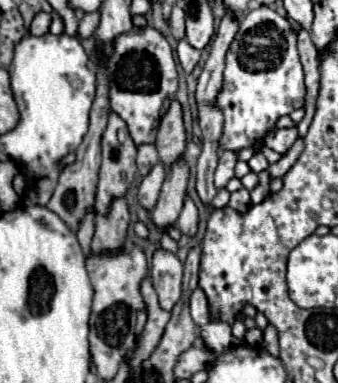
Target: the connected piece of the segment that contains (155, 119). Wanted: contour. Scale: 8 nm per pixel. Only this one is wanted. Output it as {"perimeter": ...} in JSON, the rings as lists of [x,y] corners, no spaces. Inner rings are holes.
{"perimeter":[[[132,28],[124,34],[120,34],[120,38],[116,38],[112,42],[112,52],[106,54],[104,46],[96,40],[94,44],[94,58],[96,62],[106,62],[106,76],[110,82],[110,106],[112,110],[128,124],[130,136],[136,144],[146,144],[146,142],[154,142],[156,140],[156,126],[160,122],[160,118],[166,114],[170,102],[176,96],[178,90],[178,72],[176,72],[176,64],[174,64],[174,56],[172,56],[172,48],[168,44],[168,40],[154,28]]]}

